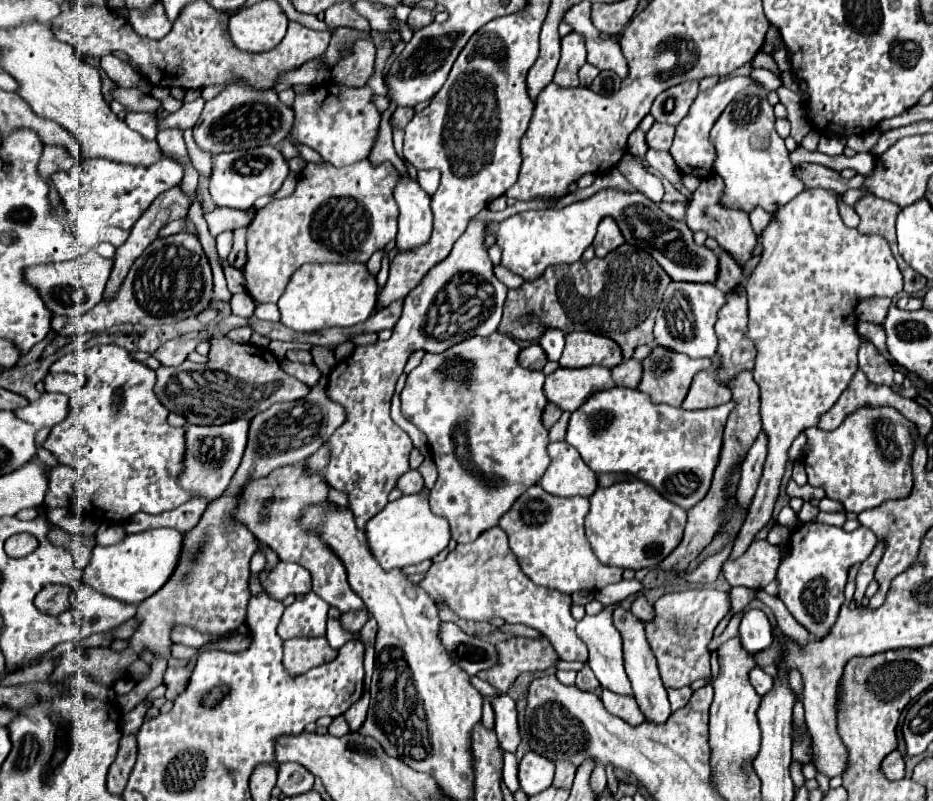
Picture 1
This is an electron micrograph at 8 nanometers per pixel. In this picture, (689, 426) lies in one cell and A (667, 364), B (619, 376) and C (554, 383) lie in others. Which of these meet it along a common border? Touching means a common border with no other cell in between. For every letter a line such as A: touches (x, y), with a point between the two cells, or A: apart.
A: touches (654, 401)
B: touches (625, 387)
C: touches (591, 395)

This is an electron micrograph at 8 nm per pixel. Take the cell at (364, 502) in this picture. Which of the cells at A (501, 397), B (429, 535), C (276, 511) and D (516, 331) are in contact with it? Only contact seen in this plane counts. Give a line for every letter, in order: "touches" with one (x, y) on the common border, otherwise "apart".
A: touches (461, 341)
B: touches (375, 515)
C: touches (324, 478)
D: touches (502, 309)

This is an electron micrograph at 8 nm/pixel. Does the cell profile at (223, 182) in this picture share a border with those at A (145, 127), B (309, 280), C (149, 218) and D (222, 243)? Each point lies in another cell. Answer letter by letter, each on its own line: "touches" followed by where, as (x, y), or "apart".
A: apart
B: apart
C: apart
D: apart

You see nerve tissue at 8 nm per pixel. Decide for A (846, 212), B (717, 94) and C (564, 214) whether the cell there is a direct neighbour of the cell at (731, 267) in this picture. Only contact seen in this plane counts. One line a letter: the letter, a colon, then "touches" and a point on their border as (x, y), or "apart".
A: apart
B: apart
C: touches (718, 266)

